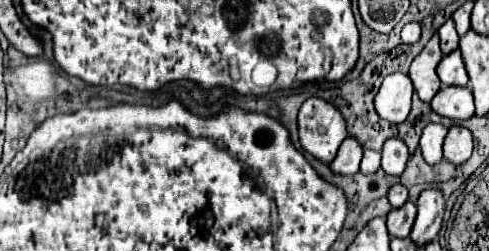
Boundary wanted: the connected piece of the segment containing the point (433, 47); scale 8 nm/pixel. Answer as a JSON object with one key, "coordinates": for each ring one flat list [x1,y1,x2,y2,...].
{"coordinates":[[432,37,428,45,424,47,424,51,412,61,410,73,408,73,414,83,414,91,426,103,430,103,432,97,440,91,440,79,436,75,436,65,442,59,442,51,438,43,440,43,438,37]]}

